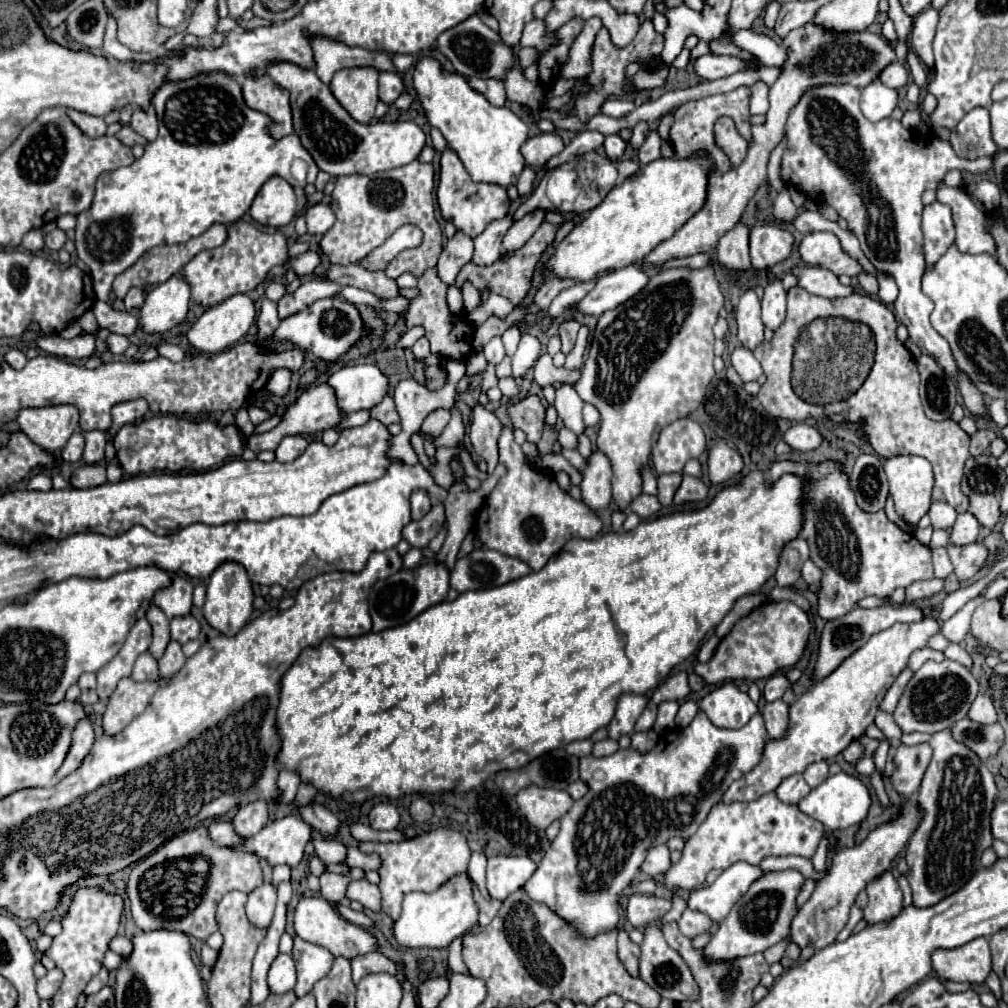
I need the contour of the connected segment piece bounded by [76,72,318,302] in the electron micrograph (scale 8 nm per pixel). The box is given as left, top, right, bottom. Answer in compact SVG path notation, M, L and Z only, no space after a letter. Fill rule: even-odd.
M204 72L204 74L198 74L198 76L192 76L192 78L186 78L186 80L180 80L180 82L164 82L164 86L160 86L160 90L156 90L156 94L154 94L154 98L152 98L152 102L154 102L154 108L156 108L156 112L158 112L158 120L160 120L160 132L158 132L158 138L156 138L156 140L154 140L154 142L150 142L150 144L148 144L148 146L146 146L146 152L144 152L144 156L142 156L142 158L138 158L138 160L134 160L134 162L132 162L132 164L130 164L130 166L124 166L124 168L118 168L118 170L114 170L114 172L106 172L106 174L100 174L100 178L98 178L98 182L96 182L96 196L94 196L94 202L92 202L92 206L90 206L90 210L88 210L88 214L80 214L80 216L78 216L78 224L76 224L76 254L78 254L78 258L80 258L80 260L82 260L82 262L84 262L84 264L86 264L86 266L88 266L88 268L90 268L90 272L92 272L92 282L94 282L94 292L96 292L96 296L98 296L98 300L104 300L104 302L106 302L106 300L108 300L108 294L110 294L110 290L112 290L112 280L114 280L114 278L116 278L116 276L118 276L118 274L122 274L122 272L124 272L124 270L126 270L126 268L130 268L130 266L132 266L132 264L134 264L134 262L136 262L136 260L138 260L138 258L140 258L140 256L142 256L142 254L144 254L144 252L146 252L146 250L150 250L150 248L154 248L154 246L158 246L158 244L182 244L182 242L188 242L188 240L190 240L190 238L194 238L194 236L200 236L200 234L202 234L202 232L204 232L204 230L208 230L208 228L210 228L210 226L212 226L212 224L216 224L216 222L220 222L220 224L232 224L232 222L236 222L236 220L240 220L240 218L242 218L242 216L244 216L244 212L246 212L246 210L248 210L248 208L250 208L250 204L252 204L252 200L254 200L254 196L256 196L256 194L258 194L258 190L260 190L260 186L262 186L262 184L264 184L264 182L266 182L266 180L268 180L268 178L272 178L272 176L282 176L282 178L284 178L284 180L288 180L288 182L290 182L290 184L294 184L294 186L304 186L304 184L312 184L312 182L314 182L314 180L316 180L316 174L318 174L318 166L316 166L316 162L312 162L312 156L310 156L310 154L308 154L308 150L304 150L304 146L300 146L300 138L296 138L296 134L288 134L288 136L284 136L284 138L280 138L280 140L276 140L276 138L272 138L272 134L270 134L270 130L268 130L268 126L272 126L272 118L268 118L268 116L266 116L266 114L262 114L262 112L258 112L258 110L252 110L252 108L250 108L250 106L246 106L246 102L244 102L244 96L242 96L242 90L240 90L240 84L238 84L238 82L236 82L236 78L234 78L234 76L230 76L230 74L224 74L224 72ZM294 158L302 158L302 160L306 160L306 162L308 162L308 176L306 176L306 182L304 182L304 184L302 184L302 182L294 182L294 180L292 180L292 176L290 176L290 162L292 162L292 160L294 160Z

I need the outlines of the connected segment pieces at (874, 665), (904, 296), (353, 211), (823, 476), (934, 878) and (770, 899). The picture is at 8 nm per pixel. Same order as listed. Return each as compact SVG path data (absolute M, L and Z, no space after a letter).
M924 618L912 624L894 624L888 630L874 634L860 650L850 654L828 678L818 680L790 706L788 732L782 738L770 738L764 744L760 762L742 778L732 782L724 792L722 802L750 802L766 792L776 790L780 782L792 774L804 772L808 764L834 758L850 742L858 740L866 726L874 722L878 704L896 676L906 668L910 654L924 648L928 638L940 630L938 620Z
M822 86L808 90L802 100L792 110L788 124L786 124L786 150L782 156L782 170L780 178L790 184L798 186L810 200L826 202L830 204L846 222L850 232L860 240L864 256L870 260L870 264L880 270L894 276L898 284L898 298L894 302L894 314L900 324L904 324L910 332L910 340L922 350L922 354L932 356L948 374L956 376L960 384L960 392L964 398L966 408L974 416L984 414L984 402L986 398L972 386L972 382L956 368L956 362L952 358L948 342L932 328L928 316L934 310L932 300L922 294L922 276L924 276L924 252L922 252L922 194L924 190L936 190L940 182L944 180L948 170L960 170L970 174L984 174L992 166L992 158L976 158L976 160L964 160L958 158L950 146L950 142L940 138L920 140L912 130L906 130L902 122L884 118L880 122L868 122L860 110L860 90L854 86Z
M412 162L408 166L402 166L398 170L388 170L388 172L376 172L374 176L366 174L350 174L350 176L340 176L336 182L336 188L332 192L332 208L336 212L336 224L324 234L320 246L324 254L330 258L332 264L348 265L360 261L370 250L370 244L376 244L376 240L390 238L394 230L398 230L404 224L414 224L422 230L424 238L442 238L440 224L434 218L434 166L424 164L424 162Z
M776 460L770 464L768 472L768 484L774 486L774 482L782 474L796 474L800 478L806 478L806 488L804 488L804 522L800 536L808 542L810 546L810 560L822 570L822 588L818 594L818 616L824 620L832 618L842 618L856 606L856 602L864 596L878 596L878 598L888 598L894 588L906 588L912 582L918 580L930 580L934 576L932 572L932 552L928 546L920 544L914 540L912 534L900 530L894 522L888 520L884 510L878 510L876 514L864 514L860 508L856 508L856 500L848 500L848 494L852 492L848 474L844 472L840 462L834 460L824 460L818 464L812 462L792 462L792 460Z
M950 730L932 734L930 746L934 756L916 794L922 820L906 846L906 878L918 908L928 908L954 894L980 870L980 856L994 842L990 814L998 800L992 772L972 750L956 742Z
M798 870L770 872L756 880L750 890L736 902L736 906L732 906L726 920L720 922L720 928L712 934L704 948L704 958L708 962L736 960L738 956L764 952L766 948L784 940L790 930L790 920L796 914L796 894L802 882L804 876Z

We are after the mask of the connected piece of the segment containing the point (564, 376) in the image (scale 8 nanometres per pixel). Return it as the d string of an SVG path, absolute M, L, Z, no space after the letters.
M536 362L534 366L534 380L540 386L554 384L554 382L576 382L580 372L568 372L564 368L554 368L552 362Z

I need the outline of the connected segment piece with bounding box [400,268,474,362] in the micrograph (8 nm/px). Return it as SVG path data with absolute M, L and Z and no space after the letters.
M436 268L428 270L420 280L418 280L418 296L410 300L408 310L404 310L400 314L400 318L406 322L408 328L412 326L422 326L426 330L426 338L430 340L430 352L440 356L442 360L458 360L458 362L466 362L466 354L468 358L474 354L472 348L472 334L474 334L474 326L472 322L466 320L464 314L456 314L450 310L448 300L446 300L446 292L448 292L448 284L444 284L438 274Z

